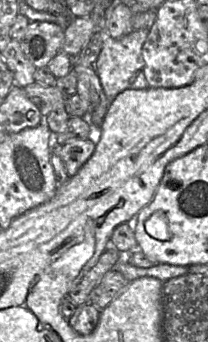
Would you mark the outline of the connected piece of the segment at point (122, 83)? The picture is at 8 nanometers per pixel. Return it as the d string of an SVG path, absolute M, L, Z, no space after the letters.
M105 27L101 29L103 45L98 59L93 64L102 84L104 93L109 102L126 89L146 89L148 83L144 75L144 59L142 56L142 47L148 37L150 28L143 27L139 30L133 30L126 36L114 39Z

